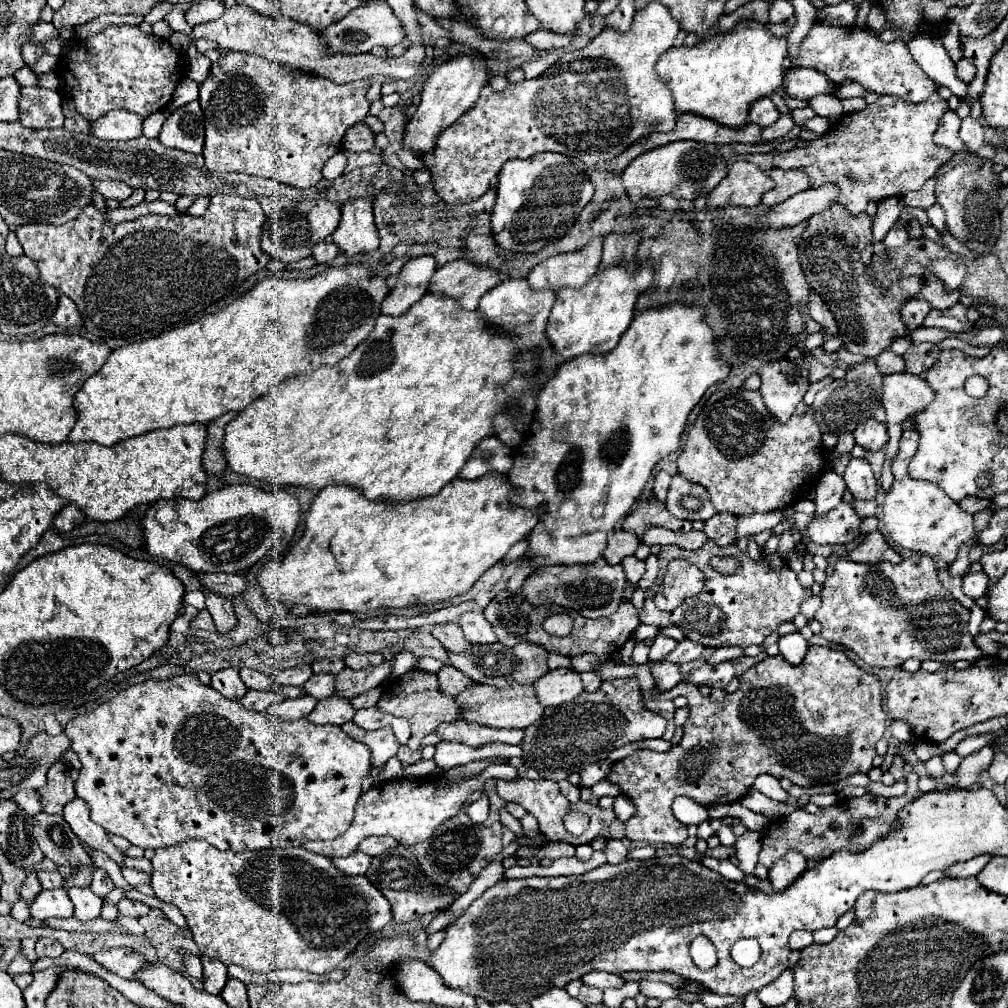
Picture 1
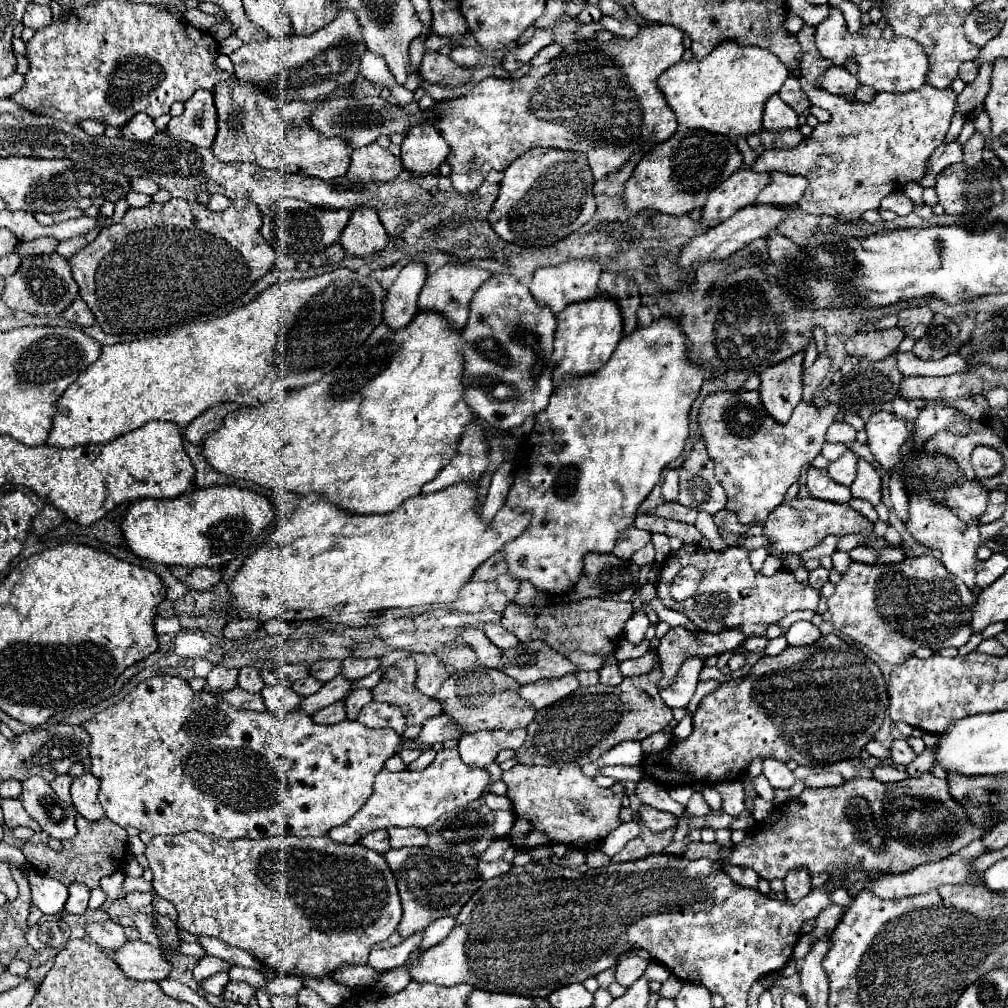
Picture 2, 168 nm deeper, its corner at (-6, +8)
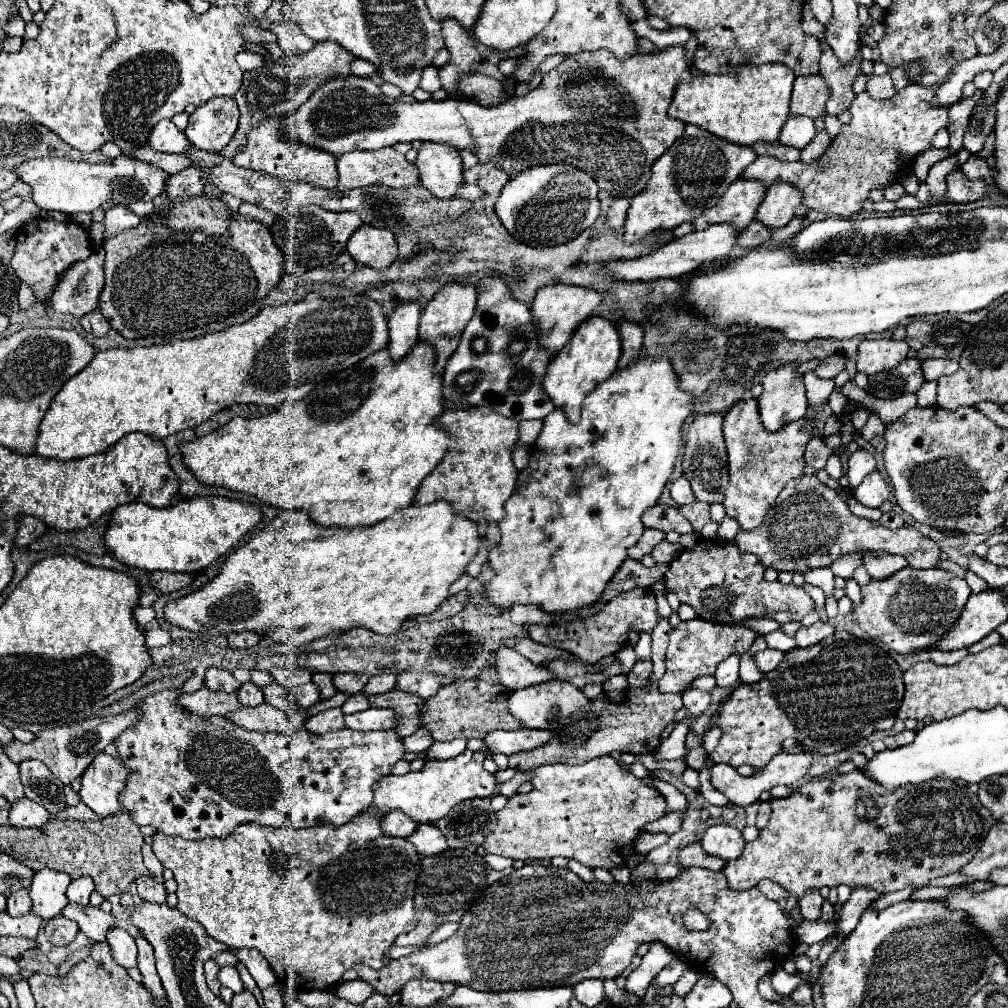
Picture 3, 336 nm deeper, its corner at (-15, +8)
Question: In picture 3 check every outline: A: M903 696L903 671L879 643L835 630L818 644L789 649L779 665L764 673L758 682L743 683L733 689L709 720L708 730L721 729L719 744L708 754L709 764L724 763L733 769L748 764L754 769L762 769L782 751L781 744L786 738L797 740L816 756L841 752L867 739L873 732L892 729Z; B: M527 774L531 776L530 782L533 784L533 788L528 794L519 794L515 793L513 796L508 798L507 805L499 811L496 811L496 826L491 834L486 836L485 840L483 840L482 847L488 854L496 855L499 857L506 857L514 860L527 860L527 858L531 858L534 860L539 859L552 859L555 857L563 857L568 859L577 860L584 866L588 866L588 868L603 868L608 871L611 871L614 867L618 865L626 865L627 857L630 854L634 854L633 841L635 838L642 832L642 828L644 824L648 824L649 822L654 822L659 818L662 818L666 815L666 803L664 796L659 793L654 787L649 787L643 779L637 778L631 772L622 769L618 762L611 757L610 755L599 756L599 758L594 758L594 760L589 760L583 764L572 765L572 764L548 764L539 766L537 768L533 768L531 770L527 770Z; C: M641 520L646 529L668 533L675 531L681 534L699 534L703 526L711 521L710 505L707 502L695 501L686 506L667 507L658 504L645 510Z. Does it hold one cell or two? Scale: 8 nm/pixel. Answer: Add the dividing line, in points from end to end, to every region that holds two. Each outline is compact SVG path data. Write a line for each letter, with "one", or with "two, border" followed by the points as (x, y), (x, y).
A: one
B: one
C: two, border (679, 507), (680, 513), (696, 532)

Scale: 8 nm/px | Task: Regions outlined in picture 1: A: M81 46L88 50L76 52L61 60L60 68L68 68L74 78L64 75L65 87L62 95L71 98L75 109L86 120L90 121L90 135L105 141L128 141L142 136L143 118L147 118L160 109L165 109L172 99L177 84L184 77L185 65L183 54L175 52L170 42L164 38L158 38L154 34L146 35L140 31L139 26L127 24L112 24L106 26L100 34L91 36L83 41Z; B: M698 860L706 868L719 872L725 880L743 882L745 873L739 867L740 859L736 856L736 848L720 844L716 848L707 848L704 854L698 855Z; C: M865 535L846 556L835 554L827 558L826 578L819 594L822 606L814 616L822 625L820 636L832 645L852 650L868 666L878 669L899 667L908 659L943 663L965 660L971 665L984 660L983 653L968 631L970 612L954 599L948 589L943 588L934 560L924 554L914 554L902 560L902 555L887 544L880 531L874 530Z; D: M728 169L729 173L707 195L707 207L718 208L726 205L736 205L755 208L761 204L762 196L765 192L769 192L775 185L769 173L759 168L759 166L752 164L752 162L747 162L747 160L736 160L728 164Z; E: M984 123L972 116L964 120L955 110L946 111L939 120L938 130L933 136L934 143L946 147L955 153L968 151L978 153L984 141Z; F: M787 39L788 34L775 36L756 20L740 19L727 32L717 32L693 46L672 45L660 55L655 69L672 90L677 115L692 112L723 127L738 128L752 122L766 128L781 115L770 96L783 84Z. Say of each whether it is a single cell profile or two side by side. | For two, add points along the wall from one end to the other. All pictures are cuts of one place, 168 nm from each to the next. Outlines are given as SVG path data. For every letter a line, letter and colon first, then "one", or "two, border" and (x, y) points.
A: two, border (142, 118), (133, 111), (112, 109), (90, 122)
B: two, border (698, 859), (703, 856), (725, 858), (738, 866)
C: two, border (844, 557), (857, 562), (871, 563), (879, 561), (898, 563), (902, 561)
D: one
E: two, border (961, 120), (958, 134), (967, 150)
F: two, border (769, 97), (764, 95), (756, 99), (748, 107), (746, 119), (748, 121)

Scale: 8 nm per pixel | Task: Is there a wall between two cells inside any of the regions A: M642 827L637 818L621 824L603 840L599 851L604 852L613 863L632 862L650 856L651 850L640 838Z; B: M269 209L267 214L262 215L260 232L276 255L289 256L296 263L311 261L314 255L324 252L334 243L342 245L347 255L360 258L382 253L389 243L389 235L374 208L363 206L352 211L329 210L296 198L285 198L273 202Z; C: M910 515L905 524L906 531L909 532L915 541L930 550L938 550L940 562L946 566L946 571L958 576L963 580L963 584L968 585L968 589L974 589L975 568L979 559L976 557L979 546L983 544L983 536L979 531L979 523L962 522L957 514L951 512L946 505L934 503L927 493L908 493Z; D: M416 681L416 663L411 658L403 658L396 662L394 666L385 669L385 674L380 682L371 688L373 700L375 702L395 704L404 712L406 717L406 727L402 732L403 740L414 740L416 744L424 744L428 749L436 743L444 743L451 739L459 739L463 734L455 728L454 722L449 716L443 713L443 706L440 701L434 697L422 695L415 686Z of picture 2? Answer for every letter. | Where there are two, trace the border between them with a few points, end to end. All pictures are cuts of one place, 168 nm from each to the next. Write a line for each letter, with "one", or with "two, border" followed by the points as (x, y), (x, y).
A: two, border (639, 837), (630, 839), (612, 859)
B: two, border (351, 211), (344, 227), (337, 242)
C: one
D: two, border (442, 713), (429, 717), (421, 725), (414, 740)

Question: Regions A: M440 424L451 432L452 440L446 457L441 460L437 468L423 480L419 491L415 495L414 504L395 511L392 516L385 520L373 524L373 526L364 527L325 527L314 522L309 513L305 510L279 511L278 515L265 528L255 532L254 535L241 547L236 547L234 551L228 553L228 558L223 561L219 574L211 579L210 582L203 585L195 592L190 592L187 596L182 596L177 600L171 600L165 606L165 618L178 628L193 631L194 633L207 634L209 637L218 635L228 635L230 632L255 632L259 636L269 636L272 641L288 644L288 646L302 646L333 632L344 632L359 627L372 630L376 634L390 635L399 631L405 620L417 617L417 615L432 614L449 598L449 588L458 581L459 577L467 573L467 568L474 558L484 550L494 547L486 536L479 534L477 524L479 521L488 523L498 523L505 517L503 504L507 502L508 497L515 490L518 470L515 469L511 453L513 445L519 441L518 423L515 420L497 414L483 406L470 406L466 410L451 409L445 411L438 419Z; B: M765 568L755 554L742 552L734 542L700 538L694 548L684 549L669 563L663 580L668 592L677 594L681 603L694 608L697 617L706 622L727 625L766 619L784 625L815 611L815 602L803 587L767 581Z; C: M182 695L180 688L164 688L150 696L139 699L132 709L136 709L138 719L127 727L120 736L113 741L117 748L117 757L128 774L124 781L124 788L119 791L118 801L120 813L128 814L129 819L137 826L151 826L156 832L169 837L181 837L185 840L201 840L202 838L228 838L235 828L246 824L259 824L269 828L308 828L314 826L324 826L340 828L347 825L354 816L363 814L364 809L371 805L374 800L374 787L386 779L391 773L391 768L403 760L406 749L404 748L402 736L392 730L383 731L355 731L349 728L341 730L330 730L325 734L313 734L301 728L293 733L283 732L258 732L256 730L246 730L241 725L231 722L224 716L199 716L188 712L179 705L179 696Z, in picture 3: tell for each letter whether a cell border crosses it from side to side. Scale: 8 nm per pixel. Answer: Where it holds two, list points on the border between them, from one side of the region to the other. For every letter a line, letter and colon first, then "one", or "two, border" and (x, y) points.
A: two, border (414, 503), (422, 505), (443, 498), (462, 515), (476, 522)
B: one
C: one

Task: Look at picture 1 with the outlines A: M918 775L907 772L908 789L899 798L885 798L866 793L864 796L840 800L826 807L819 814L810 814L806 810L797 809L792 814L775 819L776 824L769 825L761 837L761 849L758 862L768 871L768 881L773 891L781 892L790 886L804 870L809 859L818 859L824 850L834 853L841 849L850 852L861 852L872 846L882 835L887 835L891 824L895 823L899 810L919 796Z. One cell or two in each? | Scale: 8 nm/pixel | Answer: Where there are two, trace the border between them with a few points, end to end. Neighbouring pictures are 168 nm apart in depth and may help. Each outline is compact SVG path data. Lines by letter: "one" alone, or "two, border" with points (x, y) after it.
A: two, border (808, 859), (797, 850), (789, 850), (768, 868)

